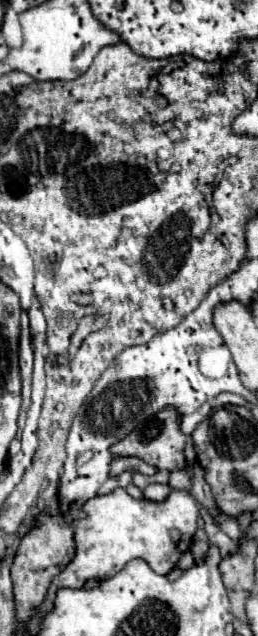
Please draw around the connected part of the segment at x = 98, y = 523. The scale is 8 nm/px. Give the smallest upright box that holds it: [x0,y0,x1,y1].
[57,488,199,588]

